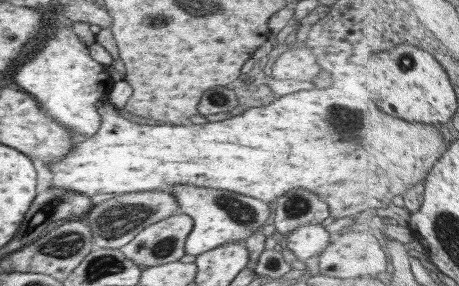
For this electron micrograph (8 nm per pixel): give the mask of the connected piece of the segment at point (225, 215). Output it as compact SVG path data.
M190 184L173 185L168 191L177 199L179 212L188 214L194 222L193 230L189 233L185 243L187 255L197 257L228 242L246 240L255 232L261 233L263 226L269 221L270 206L251 196L218 188L201 188Z

